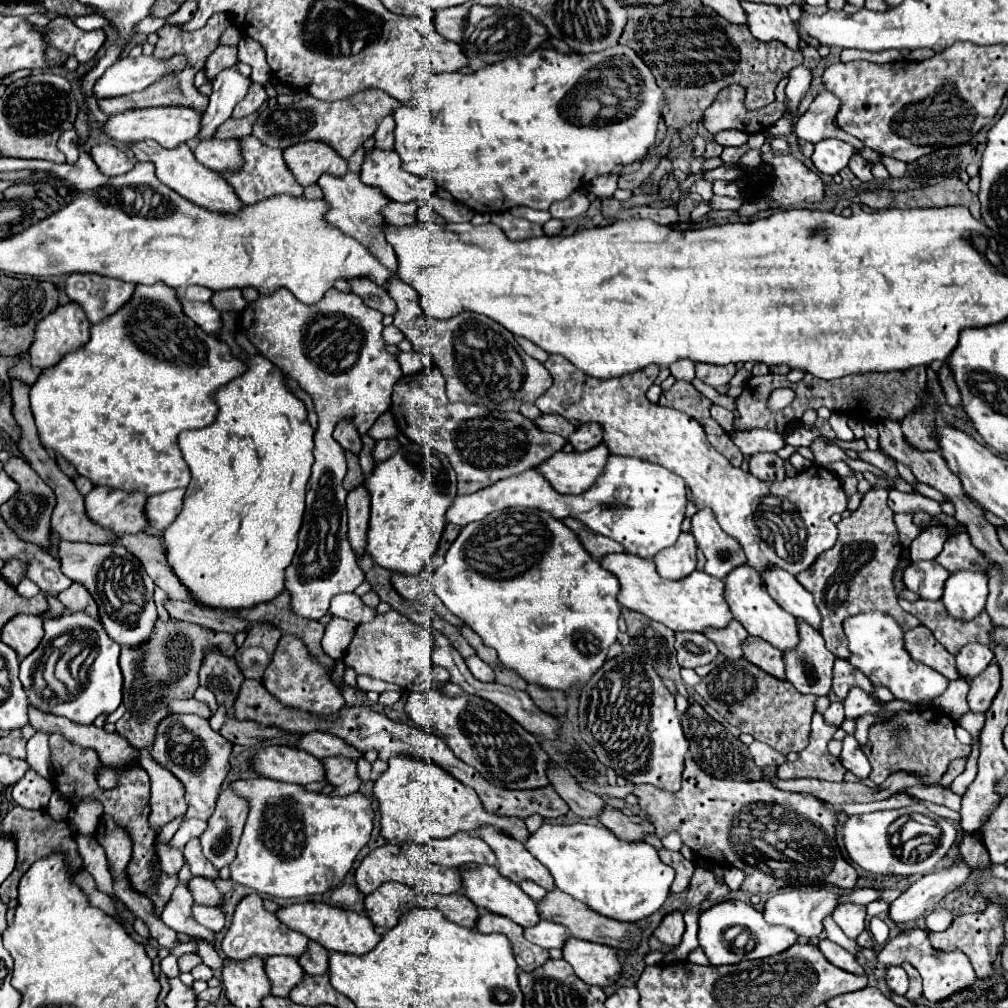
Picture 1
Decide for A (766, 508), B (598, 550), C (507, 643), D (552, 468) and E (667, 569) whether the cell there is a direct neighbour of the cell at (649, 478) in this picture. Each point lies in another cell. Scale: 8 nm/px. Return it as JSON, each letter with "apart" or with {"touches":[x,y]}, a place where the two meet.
{"A":{"touches":[656,464]},"B":{"touches":[596,532]},"C":{"touches":[515,507]},"D":{"touches":[566,493]},"E":{"touches":[666,547]}}

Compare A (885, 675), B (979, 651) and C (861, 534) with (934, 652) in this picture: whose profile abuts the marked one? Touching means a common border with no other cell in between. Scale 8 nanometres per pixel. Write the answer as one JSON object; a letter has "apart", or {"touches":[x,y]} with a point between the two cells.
{"A":{"touches":[921,662]},"B":{"touches":[957,667]},"C":{"touches":[912,628]}}

